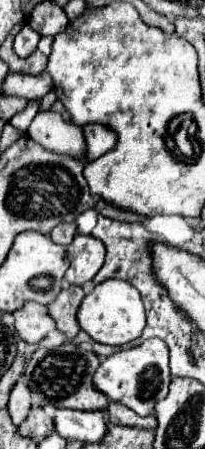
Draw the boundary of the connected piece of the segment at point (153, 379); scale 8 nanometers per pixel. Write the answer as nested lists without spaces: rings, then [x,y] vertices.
[[[149,338],[143,344],[115,352],[107,356],[95,376],[93,384],[99,392],[103,392],[109,400],[121,402],[127,408],[131,408],[139,416],[149,416],[153,414],[153,406],[167,396],[167,388],[171,382],[171,372],[169,372],[169,350],[163,340],[159,338]]]

